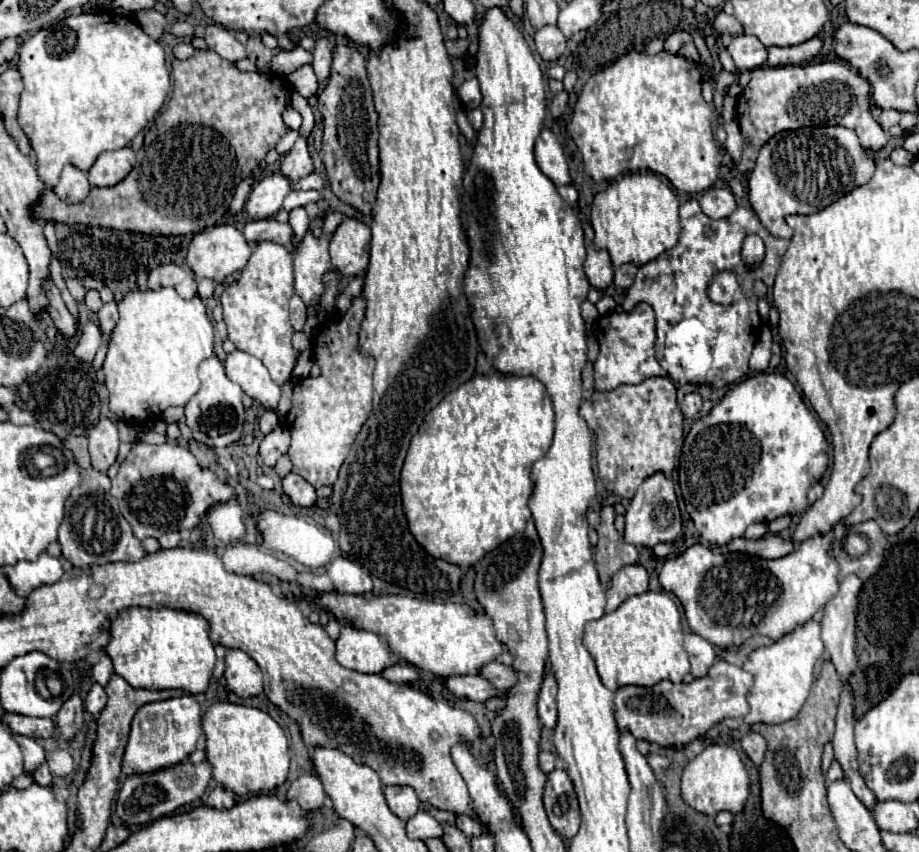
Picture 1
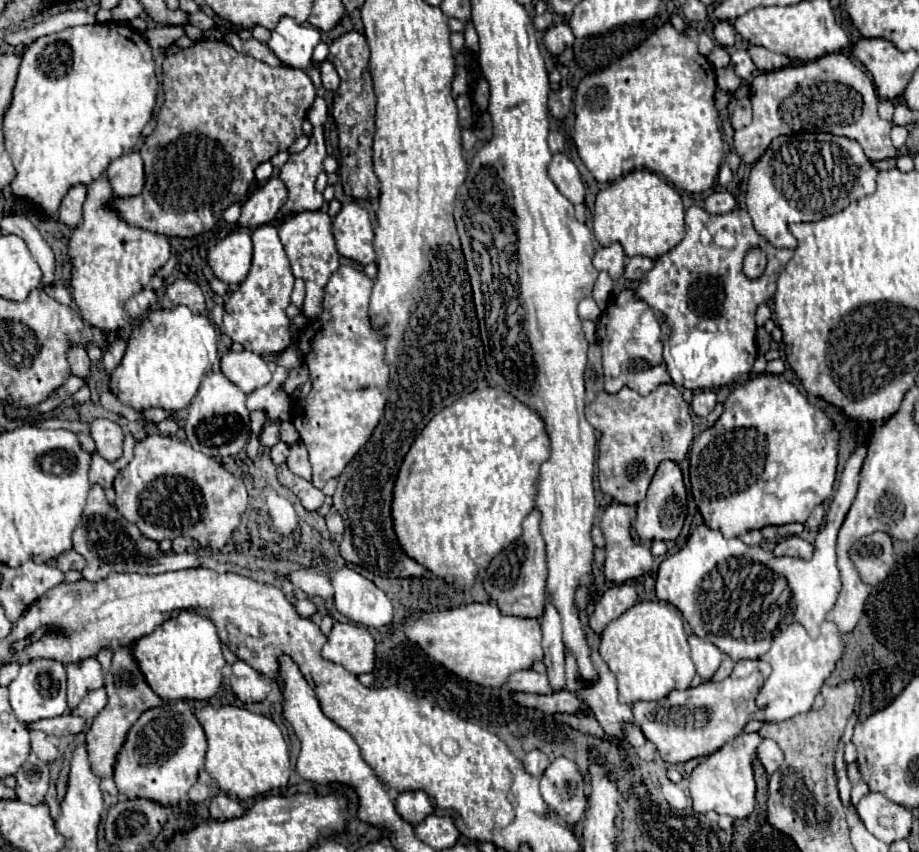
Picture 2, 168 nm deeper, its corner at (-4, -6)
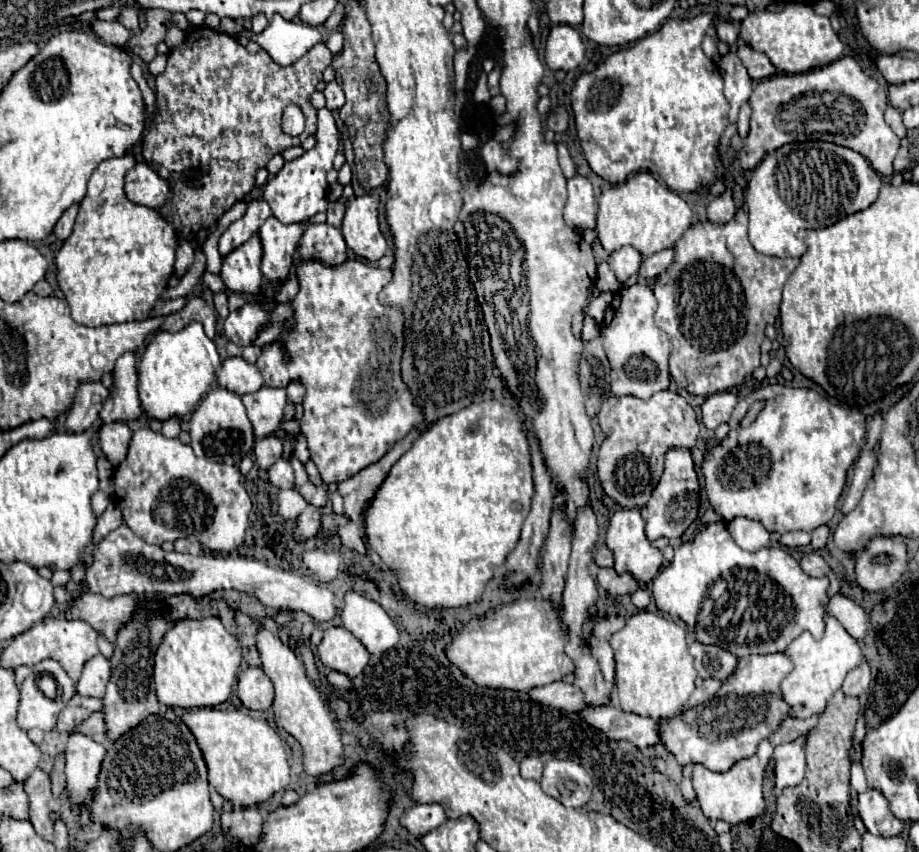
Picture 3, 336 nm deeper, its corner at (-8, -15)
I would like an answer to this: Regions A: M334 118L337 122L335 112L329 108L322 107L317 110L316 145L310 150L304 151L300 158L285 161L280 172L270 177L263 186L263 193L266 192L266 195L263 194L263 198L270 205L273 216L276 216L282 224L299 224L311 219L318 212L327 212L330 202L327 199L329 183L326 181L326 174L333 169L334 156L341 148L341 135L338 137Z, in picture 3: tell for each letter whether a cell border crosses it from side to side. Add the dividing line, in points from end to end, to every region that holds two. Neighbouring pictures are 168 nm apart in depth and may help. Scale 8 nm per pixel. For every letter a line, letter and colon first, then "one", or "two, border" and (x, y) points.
A: one

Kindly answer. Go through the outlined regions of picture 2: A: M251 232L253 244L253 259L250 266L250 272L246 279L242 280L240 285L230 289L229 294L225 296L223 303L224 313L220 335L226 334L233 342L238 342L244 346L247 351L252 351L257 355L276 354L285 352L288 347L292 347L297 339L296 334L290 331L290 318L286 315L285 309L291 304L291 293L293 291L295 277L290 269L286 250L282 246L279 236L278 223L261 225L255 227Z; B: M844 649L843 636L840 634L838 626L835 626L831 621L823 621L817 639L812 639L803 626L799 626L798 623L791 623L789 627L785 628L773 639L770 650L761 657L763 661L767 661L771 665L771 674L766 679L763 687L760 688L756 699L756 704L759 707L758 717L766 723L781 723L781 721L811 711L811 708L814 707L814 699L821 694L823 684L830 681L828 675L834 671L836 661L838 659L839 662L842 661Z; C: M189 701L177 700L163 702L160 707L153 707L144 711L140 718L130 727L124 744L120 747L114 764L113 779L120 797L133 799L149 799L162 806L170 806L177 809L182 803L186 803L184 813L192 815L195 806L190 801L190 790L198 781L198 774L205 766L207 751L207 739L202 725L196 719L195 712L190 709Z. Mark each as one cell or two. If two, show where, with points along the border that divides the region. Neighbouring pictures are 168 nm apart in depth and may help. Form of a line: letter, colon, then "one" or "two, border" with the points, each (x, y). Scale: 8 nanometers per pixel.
A: one
B: one
C: one

